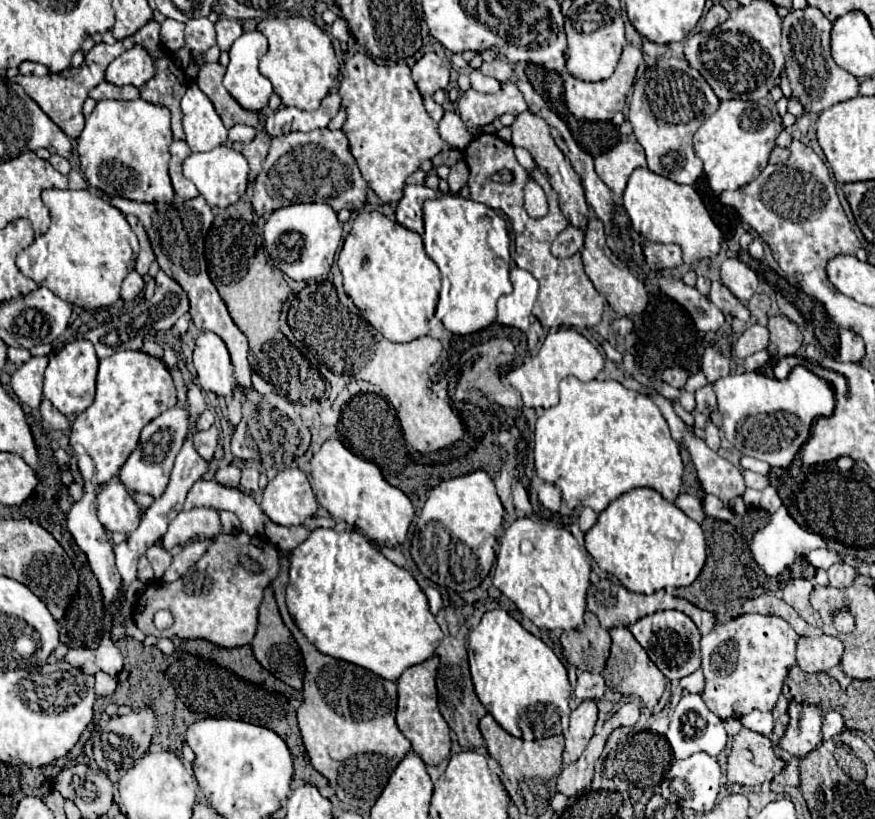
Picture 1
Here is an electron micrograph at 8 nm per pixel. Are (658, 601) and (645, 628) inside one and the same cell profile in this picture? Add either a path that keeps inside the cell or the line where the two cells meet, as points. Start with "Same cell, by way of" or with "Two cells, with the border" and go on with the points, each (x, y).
Two cells, with the border (629, 627), (637, 622), (637, 620), (649, 614), (663, 610), (678, 610), (691, 617), (701, 635)

